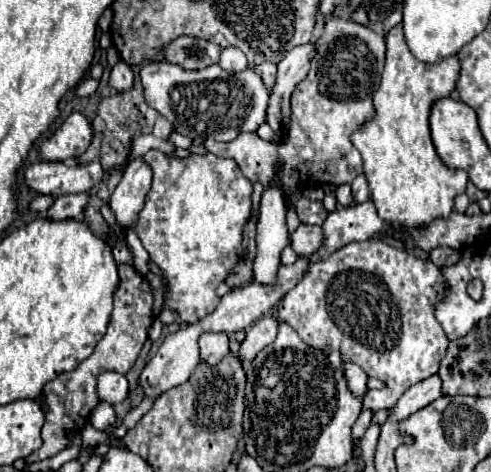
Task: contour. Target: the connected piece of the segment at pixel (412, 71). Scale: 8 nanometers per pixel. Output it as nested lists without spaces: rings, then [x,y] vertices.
[[[402,24],[394,26],[386,34],[386,66],[382,72],[380,88],[374,94],[376,116],[374,116],[374,120],[366,122],[352,136],[352,144],[362,154],[364,176],[366,176],[368,188],[370,188],[370,200],[376,206],[378,216],[394,230],[394,234],[398,238],[404,238],[410,228],[424,228],[436,218],[450,216],[450,212],[454,208],[454,198],[458,194],[466,192],[468,174],[464,170],[450,170],[440,160],[440,156],[434,150],[434,144],[430,138],[430,128],[428,128],[428,116],[430,116],[430,108],[432,108],[434,100],[448,96],[454,90],[458,76],[460,76],[460,62],[456,56],[450,56],[436,64],[426,64],[426,62],[416,60],[406,46],[406,40],[402,34]]]

